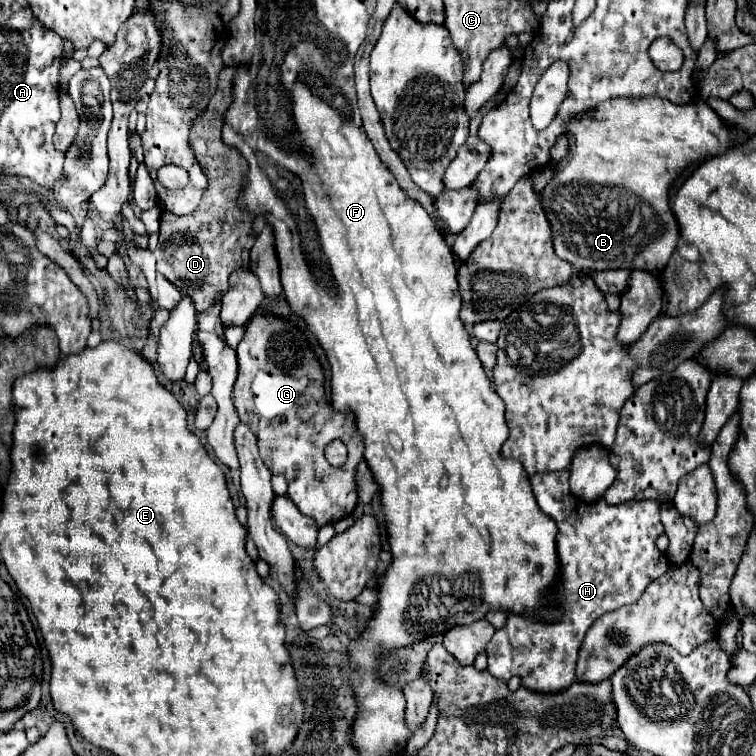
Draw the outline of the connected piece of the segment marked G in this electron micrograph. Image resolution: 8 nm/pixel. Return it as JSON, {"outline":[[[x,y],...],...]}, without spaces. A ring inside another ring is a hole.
{"outline":[[[254,315],[248,325],[244,339],[240,341],[238,349],[238,379],[234,383],[234,407],[242,423],[246,423],[258,437],[258,449],[262,461],[268,465],[272,475],[284,475],[288,481],[288,497],[294,505],[306,515],[316,521],[318,527],[328,523],[336,523],[348,517],[358,501],[356,495],[356,465],[362,461],[364,443],[360,443],[360,435],[352,427],[352,415],[344,415],[332,411],[324,395],[324,375],[316,355],[308,349],[304,335],[294,329],[294,325],[272,317],[272,315]],[[334,439],[340,439],[348,447],[348,461],[342,467],[332,467],[326,457],[324,449]]]}

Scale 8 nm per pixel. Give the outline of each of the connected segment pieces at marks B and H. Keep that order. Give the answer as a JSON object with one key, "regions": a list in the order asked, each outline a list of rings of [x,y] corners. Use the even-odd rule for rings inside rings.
{"regions":[[[[660,97],[610,99],[596,109],[572,117],[568,123],[568,153],[554,163],[554,179],[540,191],[540,203],[552,227],[554,251],[578,273],[602,269],[644,269],[658,275],[678,243],[678,227],[668,205],[668,189],[678,173],[692,161],[722,153],[732,143],[748,137],[744,131],[730,131],[722,119],[702,101],[674,105]]],[[[550,471],[548,475],[534,475],[530,479],[532,491],[536,495],[536,501],[540,509],[550,515],[558,523],[558,555],[560,555],[560,583],[556,589],[556,599],[564,609],[564,619],[552,625],[544,625],[538,621],[524,619],[520,615],[510,615],[504,629],[496,631],[492,641],[486,647],[488,655],[488,671],[502,679],[510,681],[512,677],[522,679],[522,687],[534,693],[558,693],[572,685],[576,679],[572,675],[572,667],[576,667],[576,651],[580,649],[580,639],[584,639],[588,627],[604,613],[620,609],[624,605],[636,603],[644,589],[664,575],[670,567],[664,553],[656,549],[656,537],[662,535],[662,523],[660,523],[660,505],[652,499],[644,501],[628,501],[620,505],[608,505],[604,499],[598,499],[596,503],[584,503],[570,495],[568,489],[568,477],[570,471]]]]}

